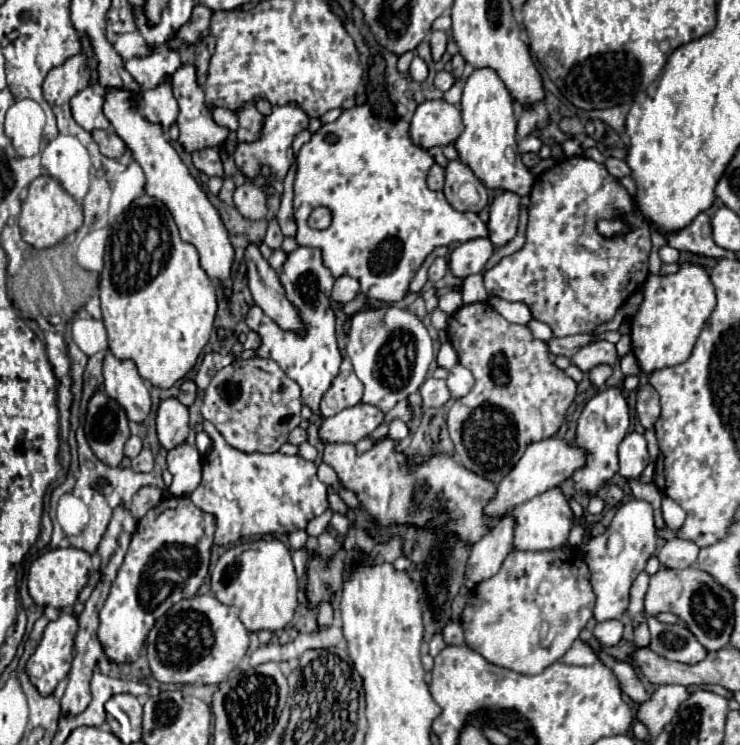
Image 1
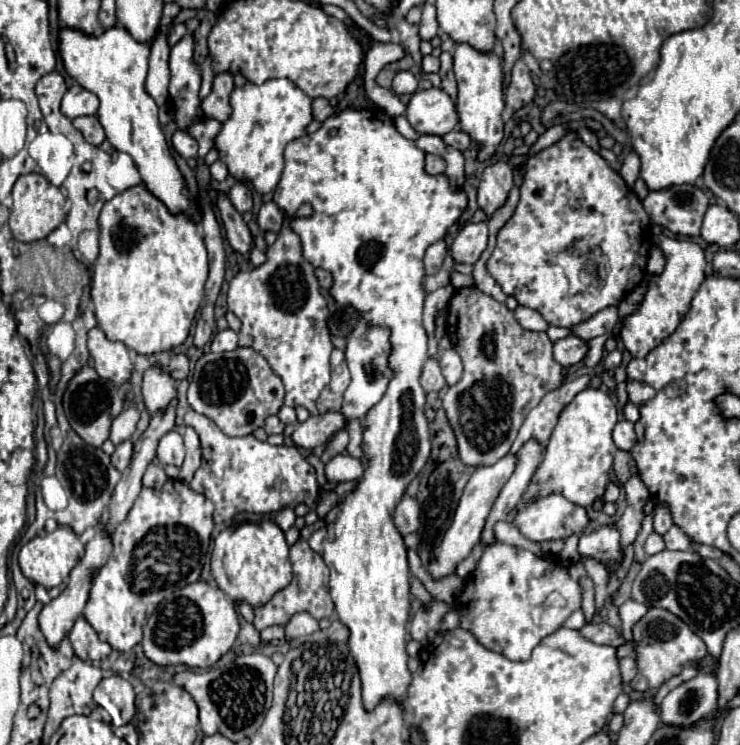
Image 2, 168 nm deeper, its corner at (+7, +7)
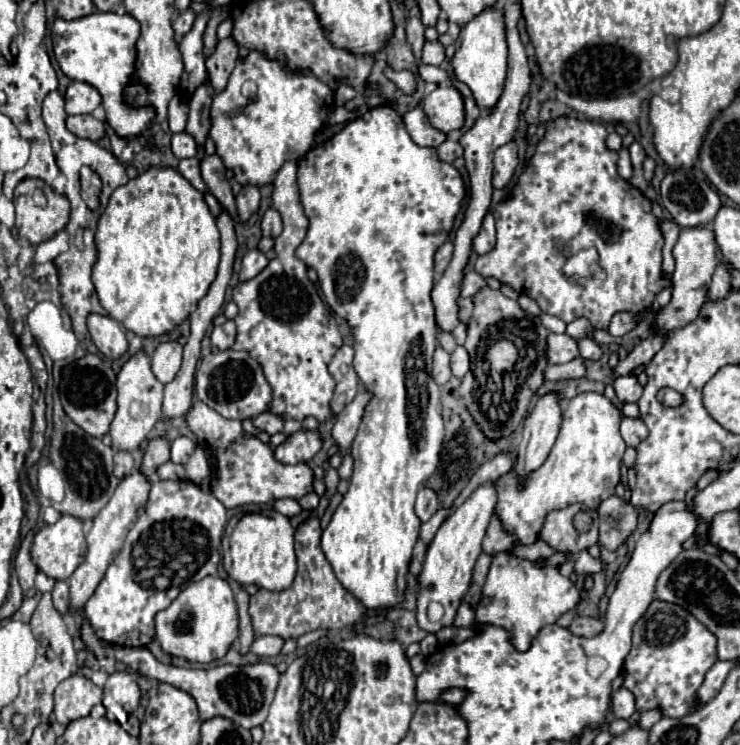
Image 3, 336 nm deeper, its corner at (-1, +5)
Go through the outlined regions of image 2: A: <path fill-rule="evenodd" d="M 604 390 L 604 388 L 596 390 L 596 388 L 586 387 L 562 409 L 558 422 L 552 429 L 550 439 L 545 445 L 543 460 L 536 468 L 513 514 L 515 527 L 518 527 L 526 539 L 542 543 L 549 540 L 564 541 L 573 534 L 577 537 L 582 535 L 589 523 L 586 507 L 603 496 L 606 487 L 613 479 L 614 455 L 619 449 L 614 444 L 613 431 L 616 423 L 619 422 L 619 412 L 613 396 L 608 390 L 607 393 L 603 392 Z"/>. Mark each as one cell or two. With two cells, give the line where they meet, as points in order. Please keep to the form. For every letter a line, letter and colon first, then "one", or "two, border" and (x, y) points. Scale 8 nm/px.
A: two, border (585, 507), (572, 502), (560, 493), (549, 493), (544, 496), (537, 496), (517, 509)

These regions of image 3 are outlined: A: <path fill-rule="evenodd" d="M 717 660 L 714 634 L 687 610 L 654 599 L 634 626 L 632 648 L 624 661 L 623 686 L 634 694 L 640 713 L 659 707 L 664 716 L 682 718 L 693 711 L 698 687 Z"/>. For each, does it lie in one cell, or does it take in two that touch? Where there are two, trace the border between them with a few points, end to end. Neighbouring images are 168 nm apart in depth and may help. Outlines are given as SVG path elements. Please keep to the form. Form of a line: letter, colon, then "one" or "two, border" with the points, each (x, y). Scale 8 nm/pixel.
A: one

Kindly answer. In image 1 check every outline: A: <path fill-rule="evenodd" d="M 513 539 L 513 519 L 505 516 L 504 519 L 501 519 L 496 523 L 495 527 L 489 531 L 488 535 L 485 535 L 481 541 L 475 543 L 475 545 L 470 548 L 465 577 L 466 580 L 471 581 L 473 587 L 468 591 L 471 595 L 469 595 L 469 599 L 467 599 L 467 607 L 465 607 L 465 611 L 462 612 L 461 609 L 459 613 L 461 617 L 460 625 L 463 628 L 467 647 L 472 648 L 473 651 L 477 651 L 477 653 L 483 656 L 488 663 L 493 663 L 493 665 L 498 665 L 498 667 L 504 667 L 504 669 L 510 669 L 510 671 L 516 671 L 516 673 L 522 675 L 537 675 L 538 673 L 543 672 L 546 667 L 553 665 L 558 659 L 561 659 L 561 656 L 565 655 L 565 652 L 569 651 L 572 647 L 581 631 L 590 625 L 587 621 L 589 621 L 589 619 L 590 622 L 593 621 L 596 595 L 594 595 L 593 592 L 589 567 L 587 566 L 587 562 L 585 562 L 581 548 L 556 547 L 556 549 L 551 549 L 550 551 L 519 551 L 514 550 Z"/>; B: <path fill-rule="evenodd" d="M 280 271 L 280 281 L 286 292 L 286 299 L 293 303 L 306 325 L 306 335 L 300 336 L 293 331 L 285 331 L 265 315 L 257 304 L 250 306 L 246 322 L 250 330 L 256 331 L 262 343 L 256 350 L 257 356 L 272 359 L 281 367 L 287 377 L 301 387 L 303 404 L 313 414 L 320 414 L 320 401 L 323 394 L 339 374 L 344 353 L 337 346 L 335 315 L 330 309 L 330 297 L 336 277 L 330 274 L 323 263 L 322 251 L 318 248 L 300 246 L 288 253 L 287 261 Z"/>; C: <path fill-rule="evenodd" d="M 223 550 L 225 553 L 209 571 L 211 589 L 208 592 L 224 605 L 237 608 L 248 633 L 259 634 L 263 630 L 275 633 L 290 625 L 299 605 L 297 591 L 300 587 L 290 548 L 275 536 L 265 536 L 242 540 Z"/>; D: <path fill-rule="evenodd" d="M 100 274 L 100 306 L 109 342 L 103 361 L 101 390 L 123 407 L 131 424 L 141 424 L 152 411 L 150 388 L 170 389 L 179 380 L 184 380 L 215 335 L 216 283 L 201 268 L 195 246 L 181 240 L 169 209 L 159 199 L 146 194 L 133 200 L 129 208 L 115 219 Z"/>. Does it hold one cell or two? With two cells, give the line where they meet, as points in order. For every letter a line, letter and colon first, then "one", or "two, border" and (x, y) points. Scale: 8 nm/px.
A: two, border (513, 550), (504, 558), (496, 573), (473, 587)
B: one
C: one
D: two, border (107, 351), (120, 360), (130, 360), (138, 374), (150, 387)

